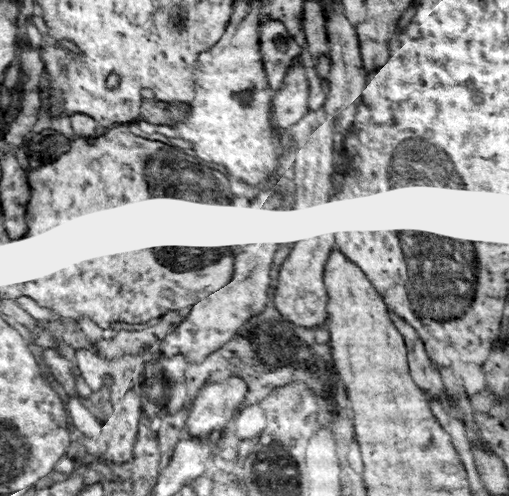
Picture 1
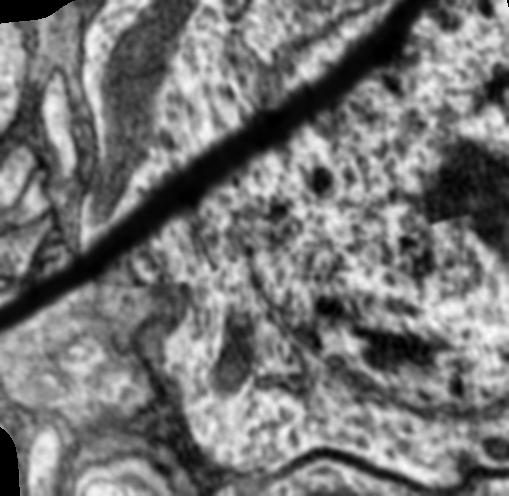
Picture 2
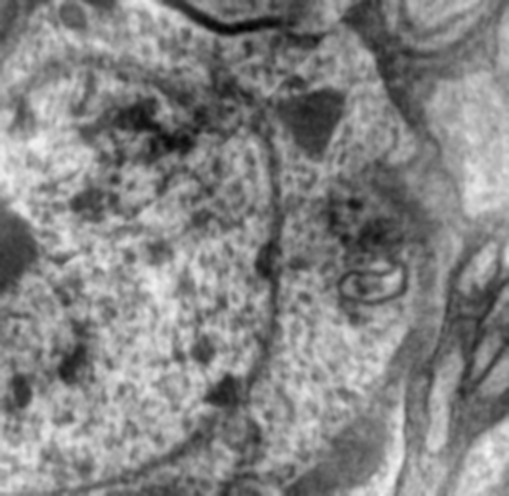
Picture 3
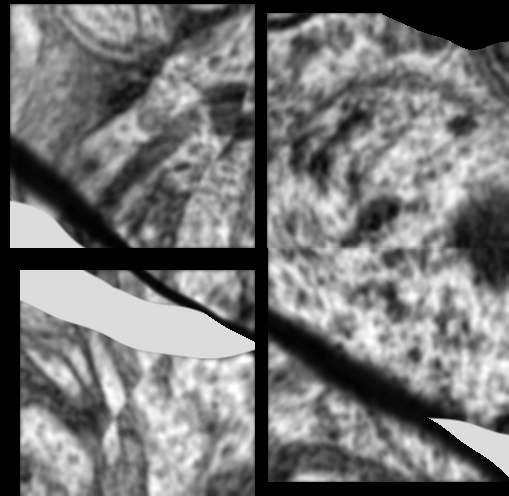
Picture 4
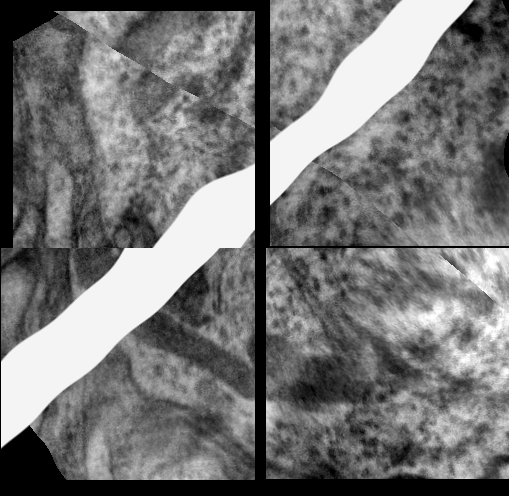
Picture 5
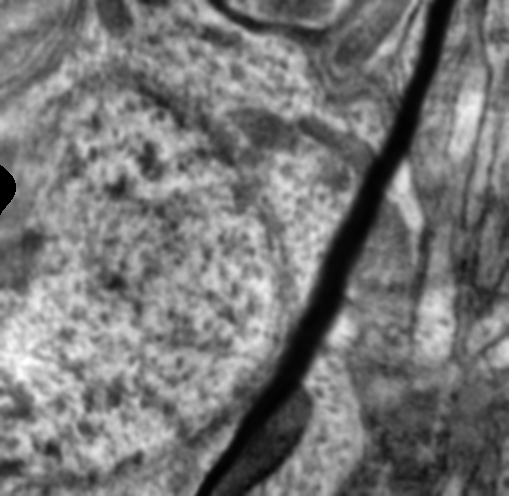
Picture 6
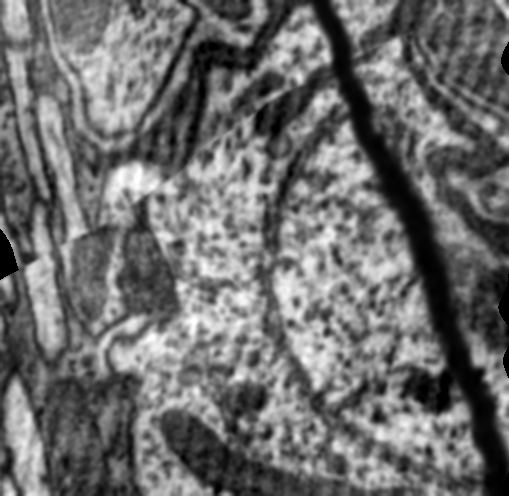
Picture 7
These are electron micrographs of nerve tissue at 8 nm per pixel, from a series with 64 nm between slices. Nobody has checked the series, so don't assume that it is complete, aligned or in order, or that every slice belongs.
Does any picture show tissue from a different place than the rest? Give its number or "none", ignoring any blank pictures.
1

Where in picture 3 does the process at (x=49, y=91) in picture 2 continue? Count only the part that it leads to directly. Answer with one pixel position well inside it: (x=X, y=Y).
(x=446, y=380)

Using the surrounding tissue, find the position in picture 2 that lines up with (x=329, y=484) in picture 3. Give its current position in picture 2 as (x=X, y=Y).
(x=159, y=19)

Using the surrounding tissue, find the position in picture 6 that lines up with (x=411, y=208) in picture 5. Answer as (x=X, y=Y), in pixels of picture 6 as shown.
(x=121, y=251)

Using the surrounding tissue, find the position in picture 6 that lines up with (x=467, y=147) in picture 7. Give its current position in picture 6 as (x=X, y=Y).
(x=0, y=127)

